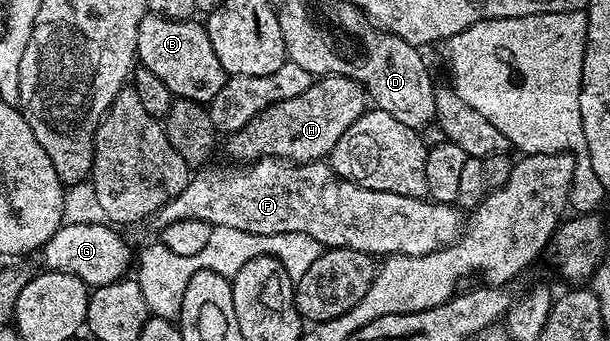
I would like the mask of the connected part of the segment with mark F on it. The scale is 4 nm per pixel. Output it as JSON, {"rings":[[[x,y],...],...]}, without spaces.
{"rings":[[[264,156],[246,166],[231,167],[235,168],[229,169],[224,176],[208,170],[196,171],[177,198],[165,202],[165,206],[155,212],[155,228],[160,230],[181,219],[201,219],[217,228],[233,226],[233,230],[249,234],[309,234],[309,238],[323,245],[324,249],[348,247],[349,250],[368,252],[375,258],[386,258],[397,254],[424,256],[439,248],[448,248],[459,239],[465,227],[464,213],[455,204],[436,204],[434,200],[421,196],[409,198],[405,194],[369,190],[341,178],[327,162],[292,164],[290,160]]]}

